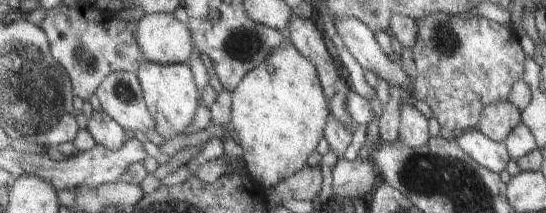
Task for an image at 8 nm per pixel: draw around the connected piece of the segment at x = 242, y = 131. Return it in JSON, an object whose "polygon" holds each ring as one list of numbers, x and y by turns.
{"polygon":[[292,44,272,50,268,60,244,78,236,92,232,93,232,98,231,124,245,150,243,158,246,160,246,171,268,189,278,186,280,181,306,166,306,158,316,150,331,118,316,68]]}

